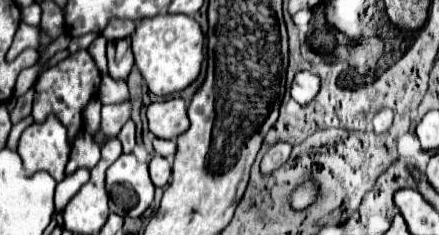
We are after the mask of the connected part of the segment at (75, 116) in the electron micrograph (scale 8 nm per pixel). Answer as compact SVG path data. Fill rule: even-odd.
M80 49L80 51L72 53L70 57L66 57L64 61L60 61L58 65L46 69L38 77L32 117L34 117L34 121L44 121L46 113L56 113L56 117L68 129L70 141L74 141L74 137L82 129L82 111L84 111L86 103L96 95L98 87L100 87L100 71L98 71L94 59L90 57L90 53L86 49Z

